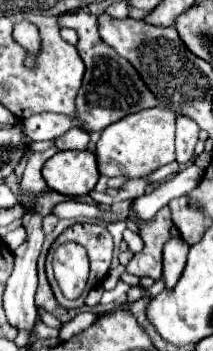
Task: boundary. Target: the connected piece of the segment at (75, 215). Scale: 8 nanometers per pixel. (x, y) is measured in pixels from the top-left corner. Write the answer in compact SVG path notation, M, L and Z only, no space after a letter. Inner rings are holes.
M60 202L52 208L54 216L59 219L74 219L74 220L94 220L94 218L102 218L100 210L94 208L92 204L84 204L84 202Z

